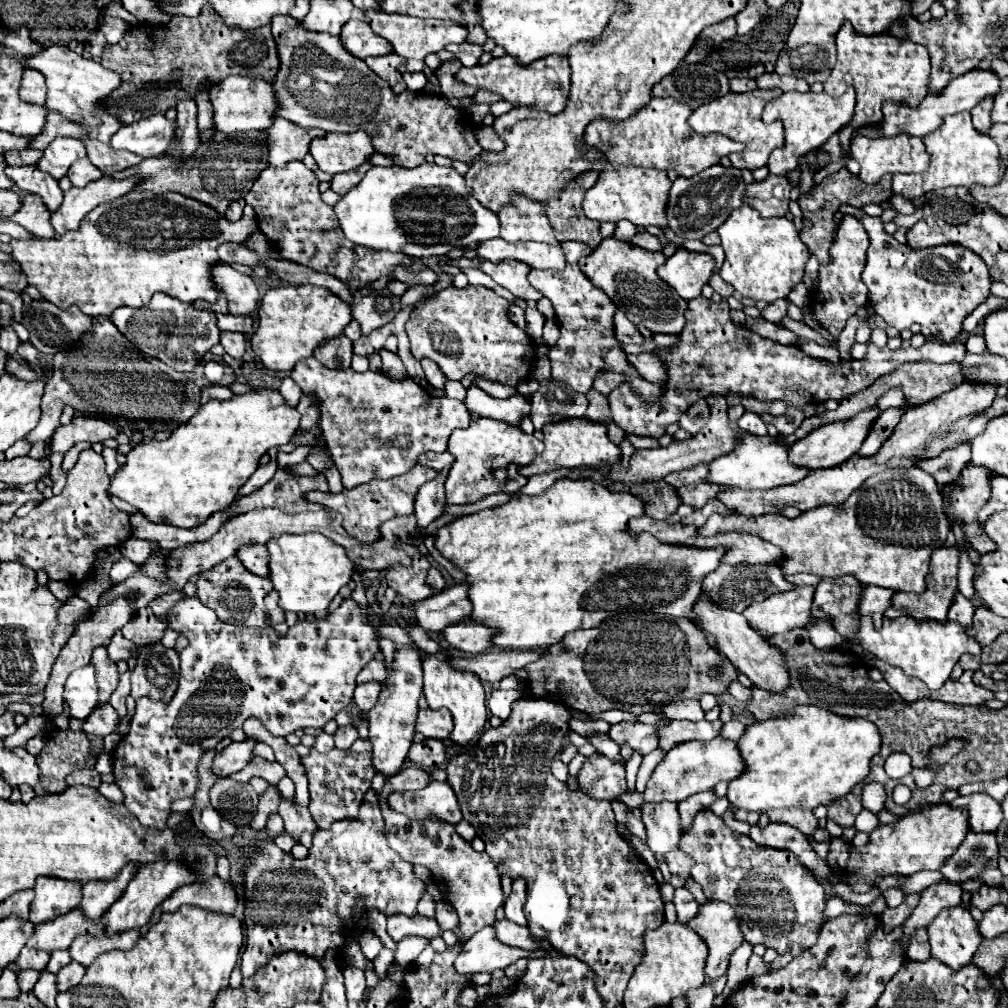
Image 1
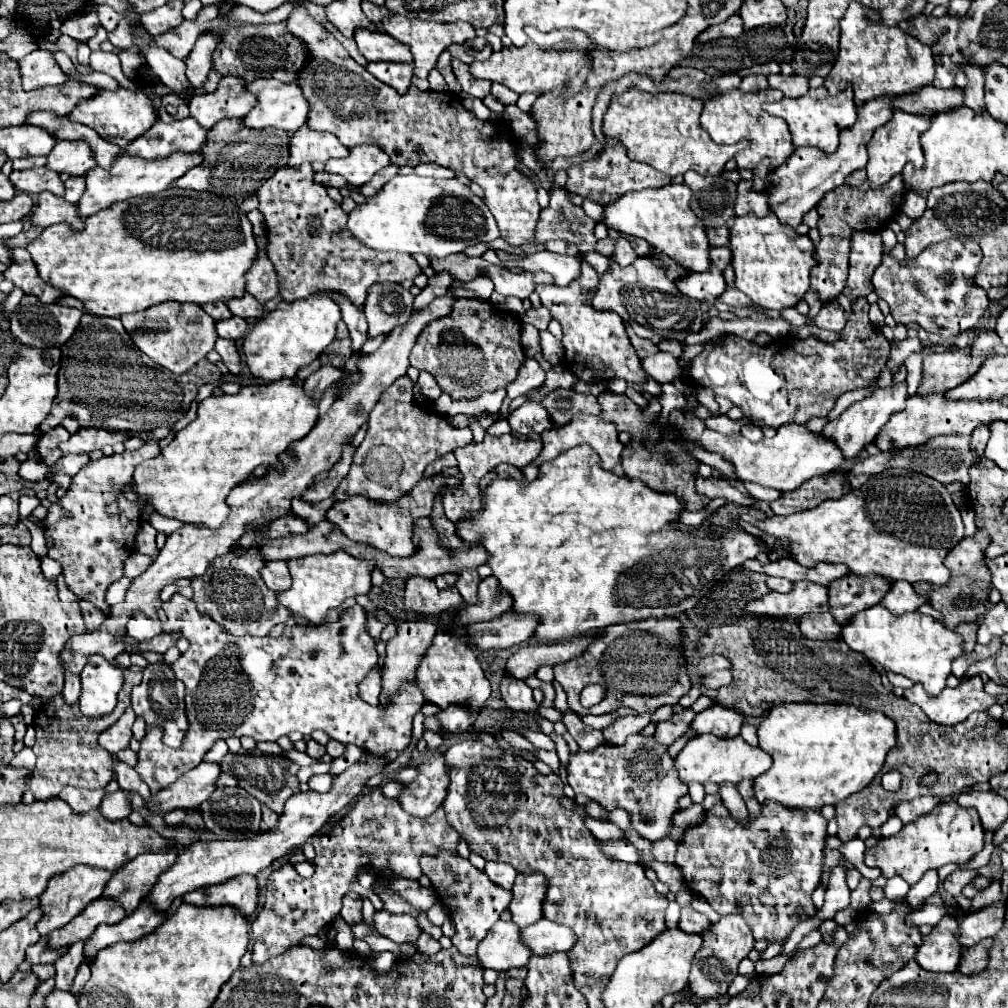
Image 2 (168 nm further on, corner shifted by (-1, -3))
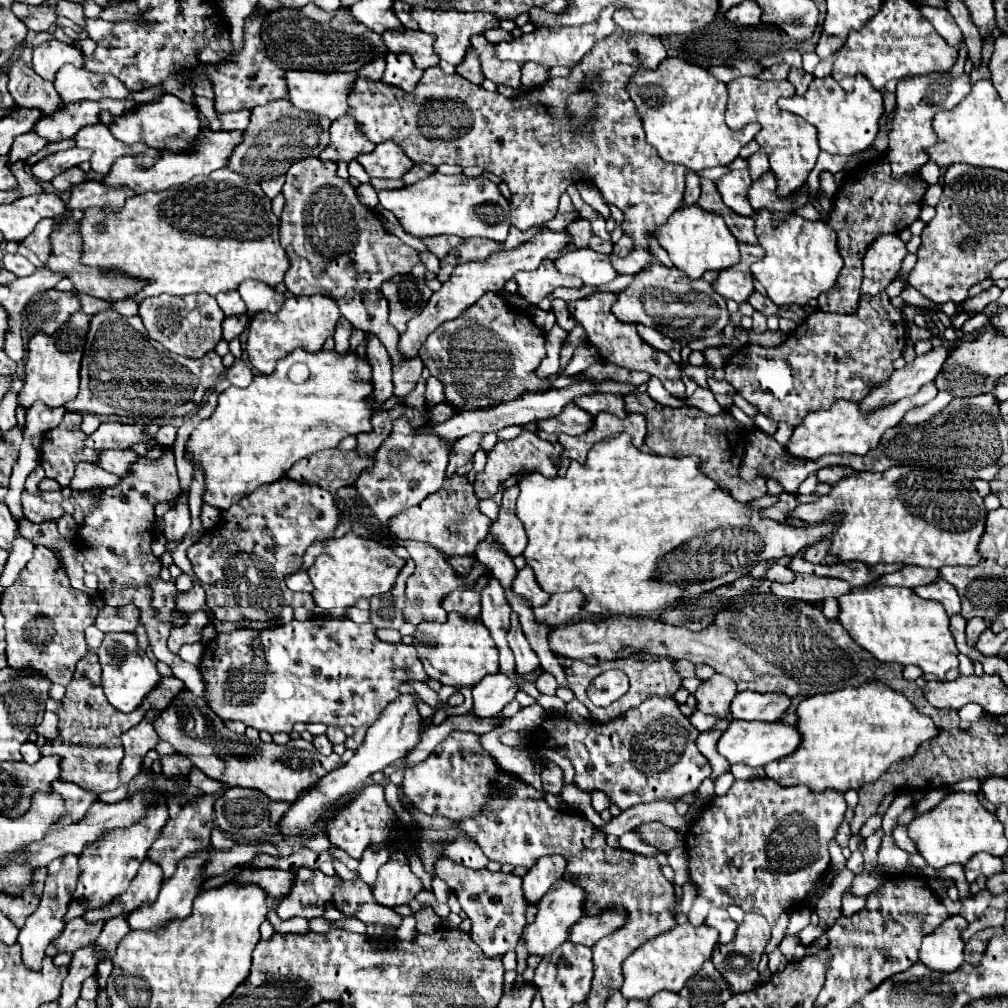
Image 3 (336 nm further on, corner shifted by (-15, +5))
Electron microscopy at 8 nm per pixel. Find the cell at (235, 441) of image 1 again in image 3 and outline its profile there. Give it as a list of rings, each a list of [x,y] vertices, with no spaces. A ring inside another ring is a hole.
[[[295,349],[291,355],[279,361],[277,369],[271,375],[255,375],[253,383],[247,389],[229,387],[227,391],[223,391],[213,415],[195,427],[185,447],[185,459],[189,459],[193,467],[203,471],[205,477],[203,503],[225,511],[233,503],[239,503],[239,499],[251,495],[263,483],[281,479],[299,459],[323,449],[333,449],[347,435],[371,431],[371,409],[363,403],[371,389],[371,367],[365,359],[357,359],[355,351],[339,355],[337,351],[307,353],[303,349]],[[293,363],[305,363],[311,371],[309,379],[301,385],[293,383],[287,377]]]

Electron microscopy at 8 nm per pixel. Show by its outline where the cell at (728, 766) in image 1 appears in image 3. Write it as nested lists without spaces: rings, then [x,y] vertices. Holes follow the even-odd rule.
[[[731,721],[729,729],[717,741],[717,751],[731,763],[745,763],[749,767],[763,767],[771,761],[777,761],[799,745],[799,733],[795,727],[787,727],[781,723],[751,723],[751,721]]]

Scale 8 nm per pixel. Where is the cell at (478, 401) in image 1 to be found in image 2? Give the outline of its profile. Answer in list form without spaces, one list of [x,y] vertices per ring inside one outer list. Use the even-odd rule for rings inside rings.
[[[533,401],[515,409],[507,417],[507,421],[509,421],[511,429],[521,435],[529,435],[529,433],[539,435],[553,427],[553,421],[549,419],[549,413],[545,411],[545,407],[541,407],[541,403],[533,403]]]

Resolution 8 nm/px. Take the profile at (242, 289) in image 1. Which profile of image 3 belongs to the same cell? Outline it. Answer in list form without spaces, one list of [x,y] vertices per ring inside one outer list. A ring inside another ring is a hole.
[[[243,281],[239,285],[239,295],[243,297],[249,315],[255,315],[259,311],[277,313],[285,301],[285,297],[281,293],[275,293],[271,287],[267,287],[265,283],[259,283],[259,281]]]

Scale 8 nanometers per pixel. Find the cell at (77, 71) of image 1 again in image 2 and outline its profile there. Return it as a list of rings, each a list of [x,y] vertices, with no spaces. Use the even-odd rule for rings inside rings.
[[[123,87],[119,91],[103,91],[101,95],[93,97],[93,99],[81,101],[67,117],[75,123],[83,123],[83,125],[95,129],[105,141],[109,141],[121,149],[125,149],[133,139],[141,137],[159,119],[157,109],[153,107],[153,101],[145,93],[141,93],[141,91],[131,93]]]

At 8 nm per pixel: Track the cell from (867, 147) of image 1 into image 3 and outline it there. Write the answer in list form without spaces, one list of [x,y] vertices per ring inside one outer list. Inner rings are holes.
[[[945,73],[939,75],[927,75],[927,79],[903,79],[903,83],[897,85],[897,113],[893,121],[893,129],[889,135],[889,149],[887,159],[891,163],[891,171],[895,179],[899,179],[905,173],[915,173],[929,161],[927,149],[937,143],[935,131],[933,131],[933,117],[939,111],[951,109],[959,105],[971,91],[969,77],[963,75],[959,79],[953,79]]]

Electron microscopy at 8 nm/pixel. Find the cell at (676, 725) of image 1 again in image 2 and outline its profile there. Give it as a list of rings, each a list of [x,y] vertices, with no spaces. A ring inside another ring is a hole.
[[[715,703],[711,709],[705,709],[697,713],[693,721],[693,729],[703,735],[703,733],[713,733],[717,737],[735,737],[741,733],[745,717],[739,711],[733,711],[731,707],[723,707]]]

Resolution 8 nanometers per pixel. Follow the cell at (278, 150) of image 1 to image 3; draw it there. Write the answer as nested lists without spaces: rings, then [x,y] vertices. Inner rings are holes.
[[[339,117],[331,121],[329,127],[329,145],[319,153],[319,159],[329,161],[351,161],[361,153],[373,151],[375,143],[371,143],[365,135],[355,131],[355,123],[347,117]]]

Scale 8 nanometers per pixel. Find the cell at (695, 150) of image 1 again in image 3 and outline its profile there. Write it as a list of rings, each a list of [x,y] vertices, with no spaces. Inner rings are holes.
[[[663,59],[655,71],[637,71],[627,91],[643,121],[647,143],[657,149],[663,161],[685,165],[691,171],[729,165],[761,129],[759,125],[747,125],[745,131],[733,133],[723,121],[727,107],[725,83],[717,81],[705,67],[683,59]]]

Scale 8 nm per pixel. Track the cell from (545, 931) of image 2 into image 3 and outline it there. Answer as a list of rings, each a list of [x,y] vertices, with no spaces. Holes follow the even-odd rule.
[[[601,915],[601,917],[581,917],[569,931],[571,943],[581,943],[587,947],[593,947],[603,935],[609,935],[619,927],[623,919],[619,915]]]

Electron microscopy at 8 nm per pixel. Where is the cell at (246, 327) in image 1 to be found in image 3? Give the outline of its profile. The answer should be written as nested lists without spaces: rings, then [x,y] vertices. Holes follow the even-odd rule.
[[[231,315],[223,321],[223,339],[231,341],[233,337],[239,337],[245,327],[249,325],[249,315]]]

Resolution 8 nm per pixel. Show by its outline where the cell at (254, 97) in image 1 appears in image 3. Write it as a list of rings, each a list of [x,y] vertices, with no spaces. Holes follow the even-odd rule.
[[[287,71],[285,81],[289,89],[289,101],[303,111],[311,111],[317,117],[337,119],[347,113],[347,91],[355,73],[309,73]]]

